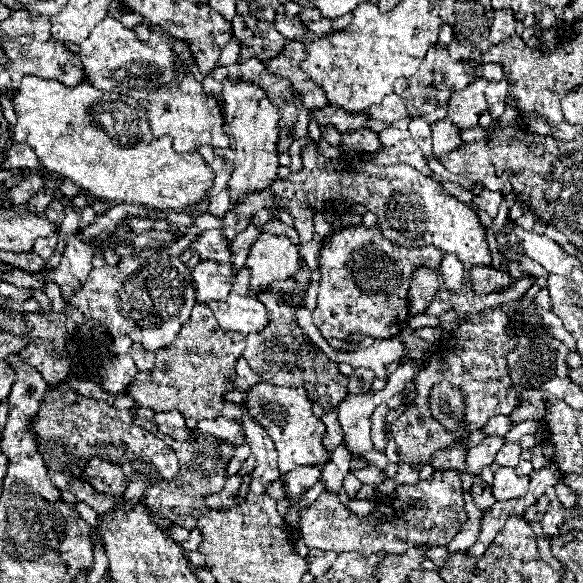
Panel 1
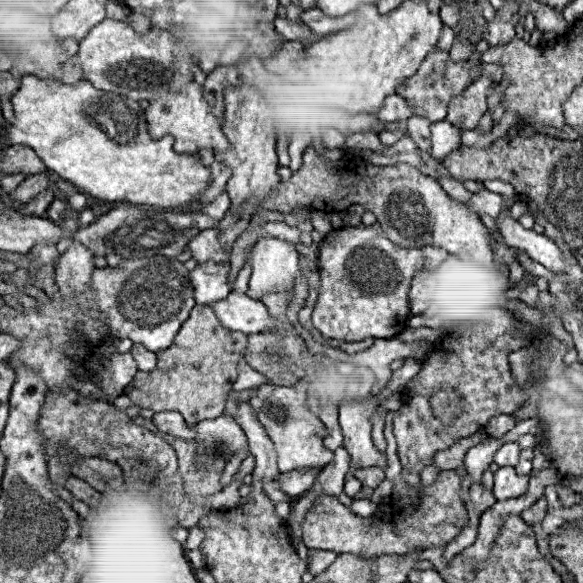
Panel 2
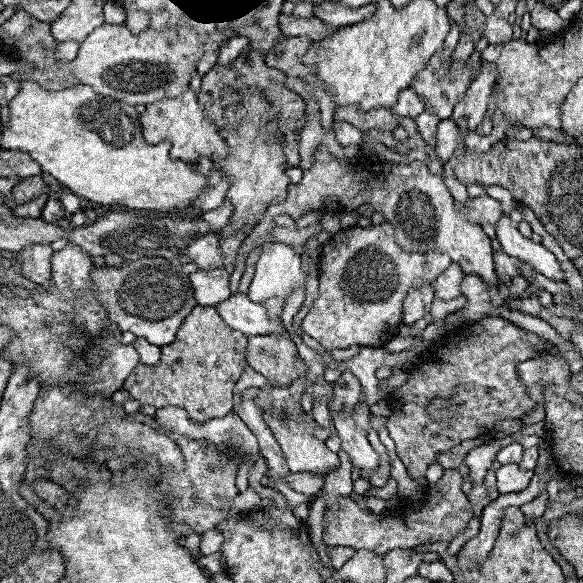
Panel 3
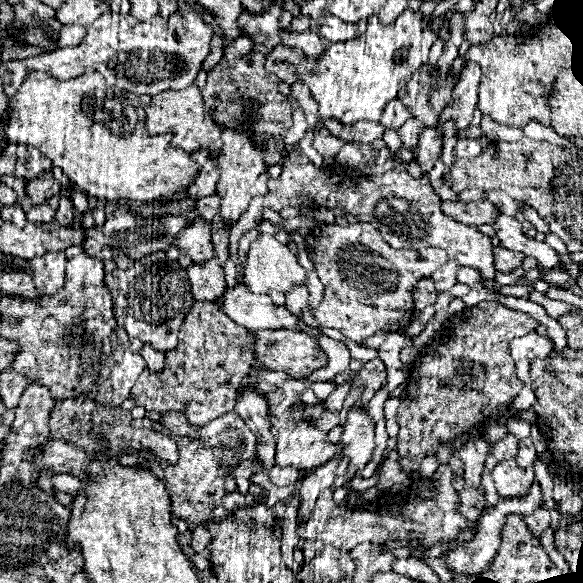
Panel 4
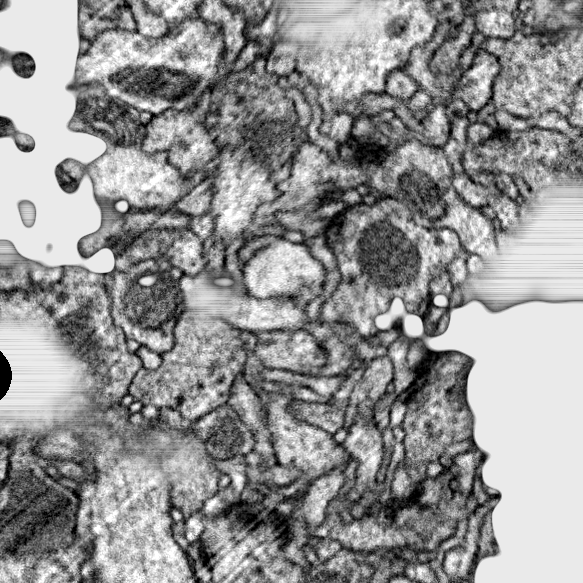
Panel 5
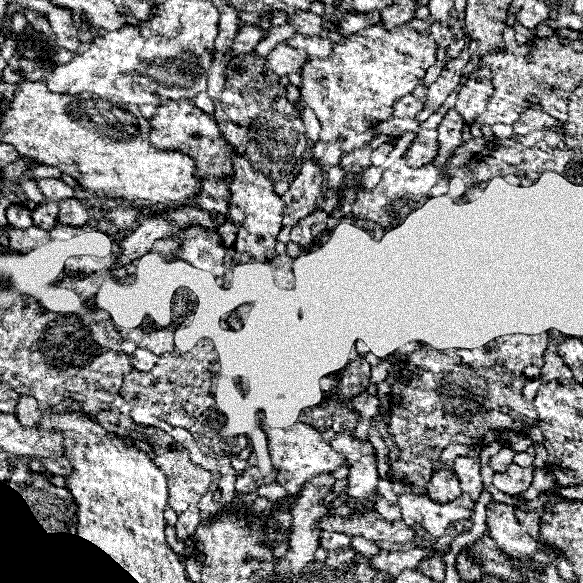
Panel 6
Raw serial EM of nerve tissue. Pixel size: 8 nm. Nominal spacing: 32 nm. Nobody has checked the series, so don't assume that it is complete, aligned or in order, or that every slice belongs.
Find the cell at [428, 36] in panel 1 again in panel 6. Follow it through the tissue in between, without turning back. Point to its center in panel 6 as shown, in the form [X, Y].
[358, 88]

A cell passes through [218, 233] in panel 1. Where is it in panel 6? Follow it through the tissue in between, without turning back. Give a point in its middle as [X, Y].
[200, 246]

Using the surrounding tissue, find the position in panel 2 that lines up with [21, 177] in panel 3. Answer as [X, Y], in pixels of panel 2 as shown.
[27, 174]

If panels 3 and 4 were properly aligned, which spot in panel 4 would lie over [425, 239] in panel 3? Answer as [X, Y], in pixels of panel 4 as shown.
[413, 238]

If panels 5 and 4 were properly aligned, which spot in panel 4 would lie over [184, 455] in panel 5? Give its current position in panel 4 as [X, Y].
[190, 463]

